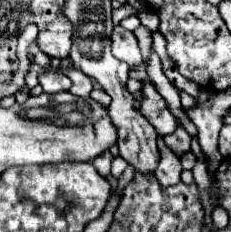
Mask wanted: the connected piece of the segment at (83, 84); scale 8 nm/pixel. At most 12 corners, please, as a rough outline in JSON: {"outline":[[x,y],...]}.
{"outline":[[65,70],[73,86],[71,94],[87,98],[93,90],[91,78],[79,70]]}

